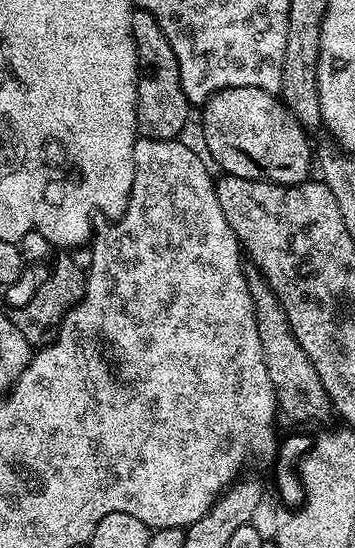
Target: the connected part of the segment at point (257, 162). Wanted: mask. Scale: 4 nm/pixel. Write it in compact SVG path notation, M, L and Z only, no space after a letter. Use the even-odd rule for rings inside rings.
M231 87L230 89L224 89L219 91L215 95L211 95L209 100L205 102L203 108L200 110L199 120L203 127L203 135L207 135L207 147L211 151L211 159L213 165L216 168L221 168L222 174L230 173L235 175L239 179L255 179L256 181L270 181L276 185L301 185L305 181L310 180L311 173L309 168L312 170L315 165L315 153L311 148L309 149L309 137L307 134L306 126L299 124L295 119L293 112L285 105L284 101L281 100L280 96L263 91L259 87Z

